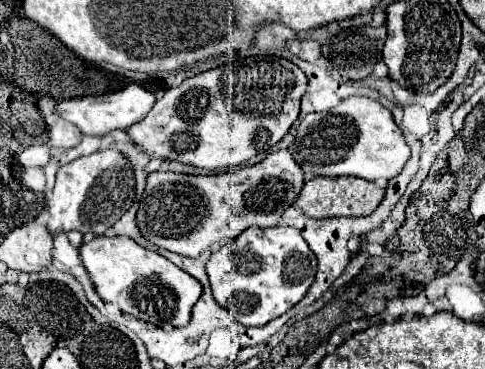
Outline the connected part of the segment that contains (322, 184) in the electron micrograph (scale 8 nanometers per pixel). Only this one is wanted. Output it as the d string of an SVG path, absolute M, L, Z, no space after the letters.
M313 177L303 185L295 205L301 207L301 211L307 217L313 217L313 219L365 217L379 207L379 203L383 201L383 195L385 195L385 189L359 177Z

